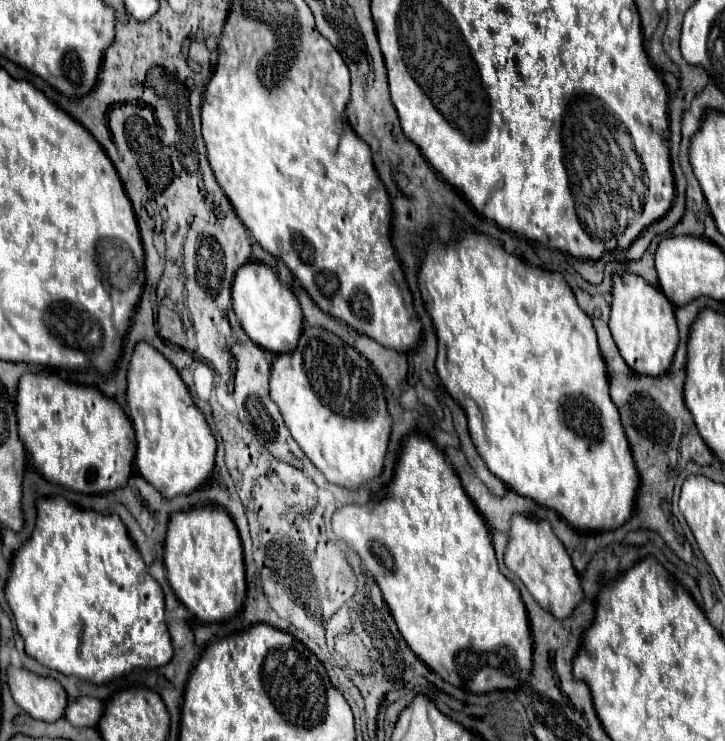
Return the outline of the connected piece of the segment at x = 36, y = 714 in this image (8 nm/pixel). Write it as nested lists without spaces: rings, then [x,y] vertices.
[[[10,667],[8,685],[18,707],[22,707],[30,717],[46,723],[64,717],[68,697],[58,681],[38,677],[22,667]]]

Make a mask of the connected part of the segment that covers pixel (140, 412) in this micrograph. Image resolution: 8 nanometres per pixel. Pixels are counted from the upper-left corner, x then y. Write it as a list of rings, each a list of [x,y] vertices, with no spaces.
[[[140,341],[128,365],[128,413],[136,429],[136,467],[164,497],[188,495],[204,485],[216,463],[216,439],[176,367],[152,345]]]

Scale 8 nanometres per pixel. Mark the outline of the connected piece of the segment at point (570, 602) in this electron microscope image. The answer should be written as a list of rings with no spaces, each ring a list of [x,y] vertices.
[[[514,515],[512,535],[508,539],[504,563],[510,571],[514,571],[522,579],[534,601],[548,613],[552,613],[556,619],[568,619],[578,607],[578,603],[582,603],[580,577],[570,561],[570,555],[554,535],[552,525],[548,521]]]

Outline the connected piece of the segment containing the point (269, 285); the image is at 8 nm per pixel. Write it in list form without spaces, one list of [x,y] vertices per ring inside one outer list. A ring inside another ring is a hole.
[[[252,261],[242,265],[236,271],[236,277],[232,283],[232,305],[246,335],[254,343],[258,343],[262,349],[276,355],[294,351],[302,333],[302,323],[304,323],[302,309],[292,289],[282,285],[278,275],[268,265]]]

